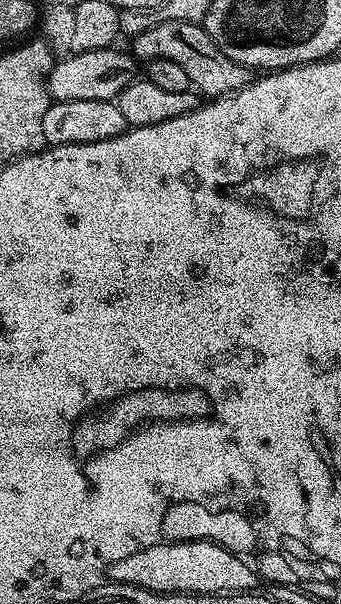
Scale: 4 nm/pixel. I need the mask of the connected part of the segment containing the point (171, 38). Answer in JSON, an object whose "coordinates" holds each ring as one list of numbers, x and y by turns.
{"coordinates":[[162,19,148,24,143,33,134,34,130,38,129,52,136,62,168,61,177,63,189,75,191,89,198,91,204,98,228,97,231,93,250,85,253,80,252,70,245,68,241,63,233,63,225,51,221,51,213,43,202,24,194,21,173,21]]}

